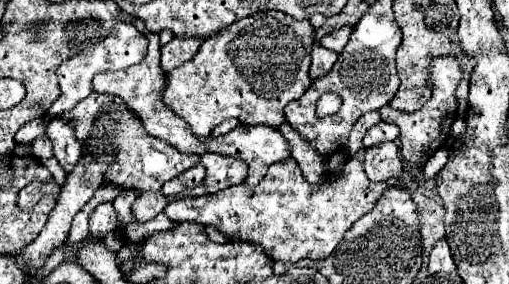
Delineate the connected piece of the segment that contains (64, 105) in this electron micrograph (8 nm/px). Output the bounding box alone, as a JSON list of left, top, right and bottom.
[48,23,146,117]

